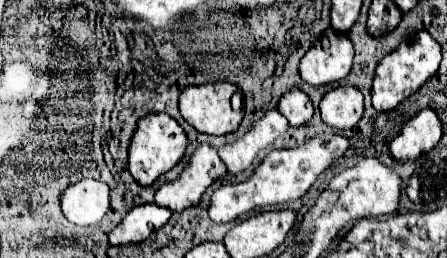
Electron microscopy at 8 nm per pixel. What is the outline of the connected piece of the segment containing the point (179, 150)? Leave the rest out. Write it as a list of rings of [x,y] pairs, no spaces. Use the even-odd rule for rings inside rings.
[[[150,113],[138,121],[130,143],[130,173],[140,185],[152,185],[162,173],[170,171],[184,155],[188,137],[184,129],[166,113]]]

